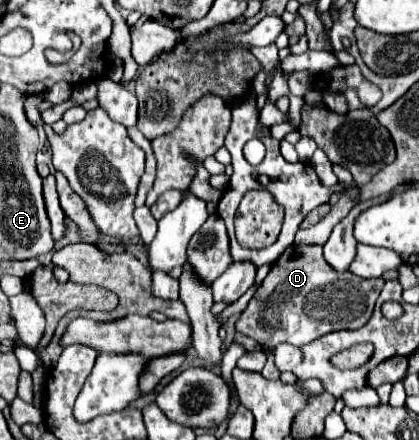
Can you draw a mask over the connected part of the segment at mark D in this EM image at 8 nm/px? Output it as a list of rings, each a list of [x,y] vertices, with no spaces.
[[[294,245],[272,265],[268,277],[262,281],[260,289],[236,321],[236,331],[256,339],[262,345],[262,351],[268,357],[262,375],[266,379],[278,379],[280,371],[274,365],[276,345],[306,345],[332,331],[360,329],[368,323],[382,285],[382,279],[370,281],[348,271],[334,271],[324,261],[322,247]]]

